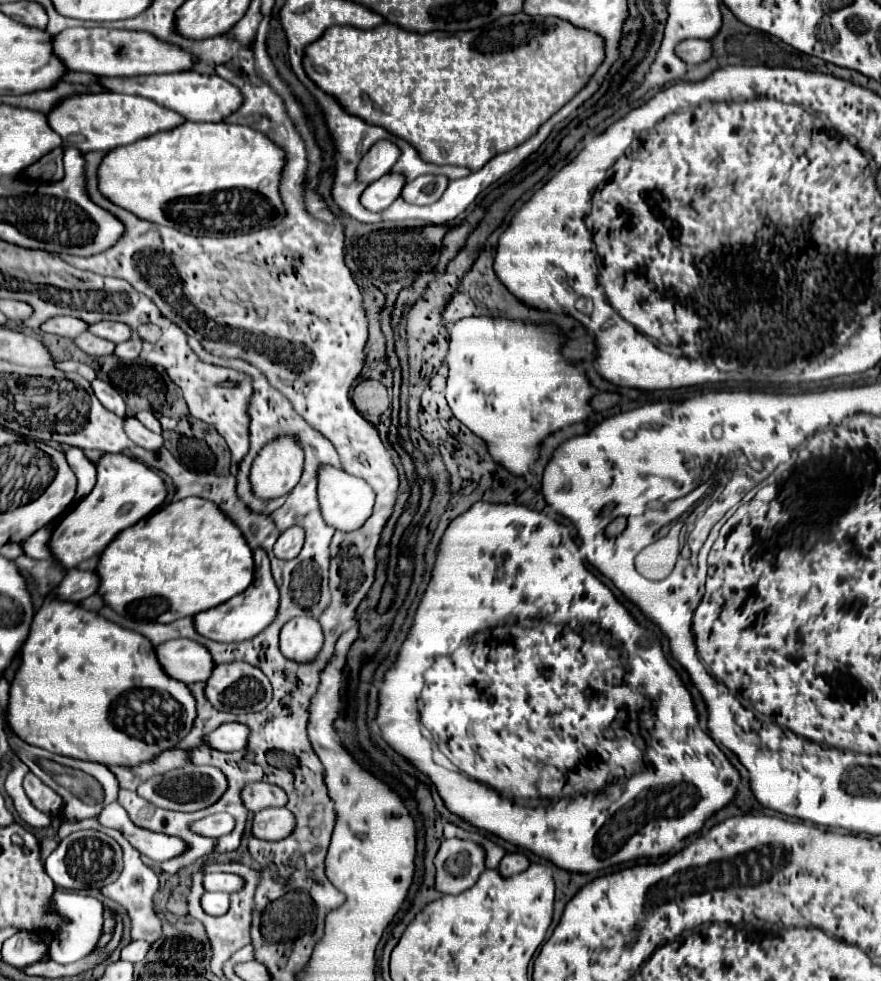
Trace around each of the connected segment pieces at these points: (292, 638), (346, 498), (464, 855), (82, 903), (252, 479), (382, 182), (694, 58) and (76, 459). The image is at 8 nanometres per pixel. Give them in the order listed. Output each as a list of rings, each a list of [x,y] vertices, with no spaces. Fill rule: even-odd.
[[[295,617],[281,627],[281,651],[293,661],[311,661],[323,645],[323,631],[313,617]]]
[[[321,465],[319,475],[317,475],[317,499],[321,505],[321,515],[327,525],[341,529],[341,531],[353,531],[369,519],[369,513],[373,511],[375,493],[373,493],[373,489],[369,489],[369,485],[365,481],[355,479],[353,475],[345,473],[343,469],[337,469],[331,465]]]
[[[447,839],[435,855],[435,889],[443,895],[457,895],[475,885],[485,869],[485,853],[473,841]]]
[[[57,889],[53,893],[53,901],[49,901],[49,907],[55,909],[65,921],[59,925],[59,929],[53,935],[53,941],[49,945],[49,959],[55,963],[75,963],[89,955],[95,949],[95,943],[101,935],[103,927],[103,905],[95,897],[75,893],[75,891],[63,891]]]
[[[281,437],[261,449],[249,471],[249,483],[255,497],[263,501],[287,495],[301,477],[303,449],[293,437]]]
[[[385,175],[363,191],[361,205],[373,213],[381,213],[399,197],[403,185],[405,179],[401,175]]]
[[[687,39],[677,45],[677,57],[681,57],[689,65],[703,63],[705,59],[711,57],[711,43],[709,41],[699,41],[699,39]]]
[[[69,447],[65,457],[67,457],[69,467],[73,469],[73,473],[77,477],[77,497],[85,497],[93,489],[93,485],[97,481],[95,465],[77,447]]]

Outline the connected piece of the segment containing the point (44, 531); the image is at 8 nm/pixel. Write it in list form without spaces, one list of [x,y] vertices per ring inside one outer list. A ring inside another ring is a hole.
[[[41,527],[23,543],[23,553],[31,559],[49,559],[51,557],[47,547],[49,537],[51,537],[51,527]]]

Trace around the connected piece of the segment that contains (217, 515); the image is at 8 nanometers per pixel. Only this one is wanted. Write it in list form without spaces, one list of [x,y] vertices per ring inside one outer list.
[[[187,497],[159,507],[153,515],[121,531],[103,549],[97,577],[101,577],[97,595],[107,605],[101,613],[105,619],[121,625],[117,621],[119,613],[141,621],[173,623],[245,591],[253,581],[253,553],[239,527],[217,505]]]

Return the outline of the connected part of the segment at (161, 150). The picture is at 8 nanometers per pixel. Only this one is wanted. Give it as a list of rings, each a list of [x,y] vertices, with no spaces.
[[[185,121],[185,125],[181,125],[181,129],[173,129],[173,133],[157,133],[157,137],[149,137],[149,141],[137,141],[137,145],[125,145],[105,153],[97,169],[97,189],[111,203],[131,211],[133,215],[163,227],[173,227],[187,235],[243,235],[269,225],[277,225],[285,217],[279,197],[283,165],[285,153],[263,133],[251,127],[227,125],[223,121]]]

